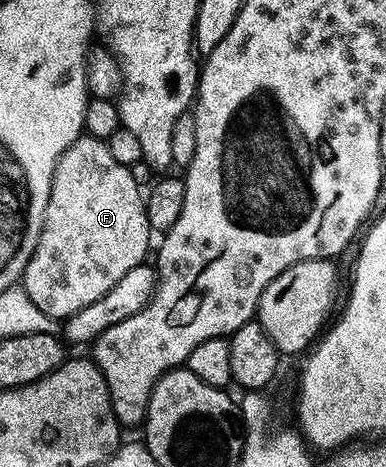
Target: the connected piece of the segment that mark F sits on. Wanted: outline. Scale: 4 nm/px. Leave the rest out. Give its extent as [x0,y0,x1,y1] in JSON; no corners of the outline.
[22,135,150,319]

